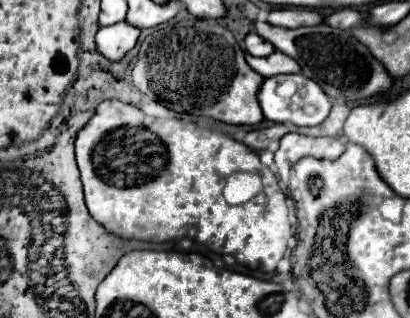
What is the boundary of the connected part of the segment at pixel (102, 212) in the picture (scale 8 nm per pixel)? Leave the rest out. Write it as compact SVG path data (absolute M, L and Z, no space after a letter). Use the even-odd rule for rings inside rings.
M104 100L96 108L96 114L78 132L76 162L80 168L80 180L84 186L84 198L90 216L118 238L146 240L156 244L190 238L212 248L213 254L234 256L242 266L260 272L276 270L288 248L288 240L292 238L288 206L284 202L286 196L280 190L276 176L260 162L256 152L222 132L186 124L178 118L152 118L142 114L142 110L132 104L120 100ZM240 170L258 170L264 182L264 190L250 202L230 206L222 196L224 178ZM102 176L112 178L112 182L106 182Z

